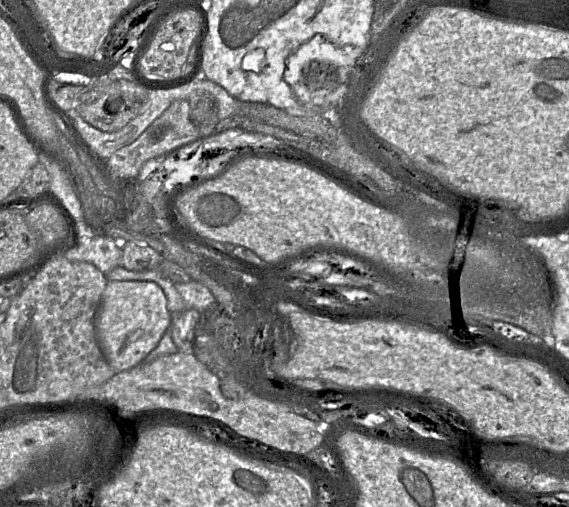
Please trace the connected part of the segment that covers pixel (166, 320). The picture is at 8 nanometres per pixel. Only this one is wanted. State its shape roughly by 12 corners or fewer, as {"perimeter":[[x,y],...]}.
{"perimeter":[[108,281],[96,340],[115,374],[171,324],[154,282]]}

